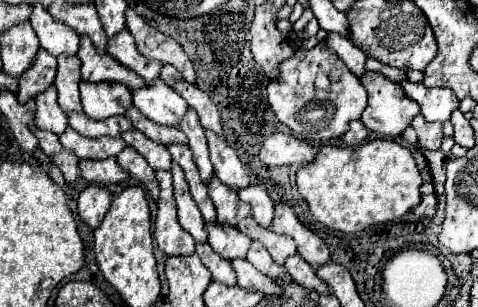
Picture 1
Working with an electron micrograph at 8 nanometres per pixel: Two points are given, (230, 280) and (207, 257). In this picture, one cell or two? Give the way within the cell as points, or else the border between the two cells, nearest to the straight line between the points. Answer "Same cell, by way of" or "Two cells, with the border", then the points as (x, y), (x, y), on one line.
Same cell, by way of (213, 265)

